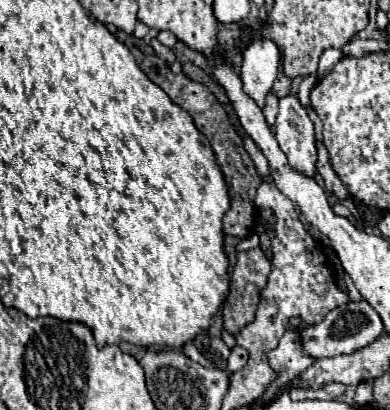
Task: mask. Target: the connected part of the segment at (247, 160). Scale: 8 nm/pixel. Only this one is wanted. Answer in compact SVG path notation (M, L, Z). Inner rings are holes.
M133 48L131 50L139 68L149 76L151 82L155 82L159 88L163 88L167 92L167 96L179 104L183 110L187 110L195 122L195 126L207 136L207 140L211 142L213 146L213 152L215 152L215 158L217 158L217 164L221 166L223 174L225 174L225 182L229 186L229 196L231 196L231 208L229 212L225 214L223 218L223 230L225 234L231 234L231 236L237 236L237 238L245 238L249 236L251 228L253 228L253 220L255 220L255 192L259 188L259 184L263 182L261 174L257 174L257 168L251 160L251 156L247 154L243 147L243 142L239 138L239 134L235 132L235 128L231 126L229 122L229 116L225 112L225 108L219 104L219 100L209 92L209 88L201 82L195 82L191 78L187 78L183 72L181 74L173 74L169 64L165 64L161 58L157 58L155 54L151 56L145 56L141 50Z

